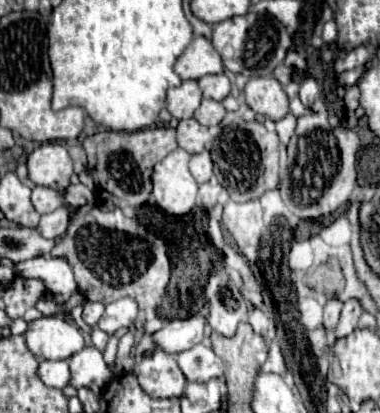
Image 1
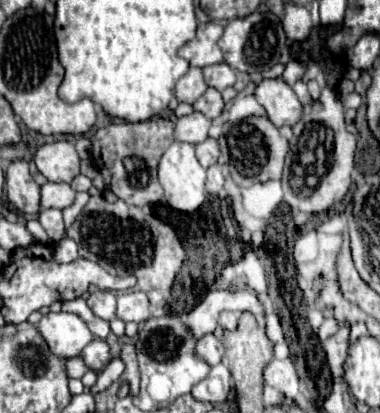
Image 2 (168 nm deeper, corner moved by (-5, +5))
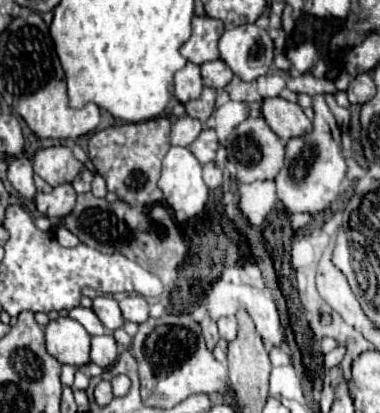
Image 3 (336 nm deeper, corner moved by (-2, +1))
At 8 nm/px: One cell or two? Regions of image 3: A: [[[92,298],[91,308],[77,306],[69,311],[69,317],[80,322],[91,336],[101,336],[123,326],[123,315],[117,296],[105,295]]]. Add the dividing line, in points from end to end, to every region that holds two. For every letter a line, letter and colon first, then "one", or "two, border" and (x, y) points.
A: two, border (91, 308), (100, 323), (108, 331)

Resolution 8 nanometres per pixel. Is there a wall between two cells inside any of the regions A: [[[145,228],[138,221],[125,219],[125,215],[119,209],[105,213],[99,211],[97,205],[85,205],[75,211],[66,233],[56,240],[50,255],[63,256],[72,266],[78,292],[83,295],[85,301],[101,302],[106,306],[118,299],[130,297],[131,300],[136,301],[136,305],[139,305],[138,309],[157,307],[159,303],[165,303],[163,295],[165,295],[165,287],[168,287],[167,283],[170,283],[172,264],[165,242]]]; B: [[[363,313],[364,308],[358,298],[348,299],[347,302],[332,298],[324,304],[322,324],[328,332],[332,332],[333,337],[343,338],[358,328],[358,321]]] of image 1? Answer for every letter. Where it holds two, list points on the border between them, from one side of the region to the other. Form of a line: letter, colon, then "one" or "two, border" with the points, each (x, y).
A: one
B: two, border (344, 302), (340, 310), (338, 322), (332, 331)

